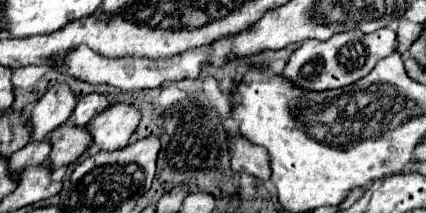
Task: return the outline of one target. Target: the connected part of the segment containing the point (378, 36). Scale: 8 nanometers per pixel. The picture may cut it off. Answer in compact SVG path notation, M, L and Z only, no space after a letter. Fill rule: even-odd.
M383 27L371 35L365 35L361 31L337 33L327 41L317 41L317 45L313 45L313 41L305 41L289 57L289 63L283 75L295 81L303 89L311 89L311 91L337 89L337 87L345 87L359 81L377 65L379 59L389 57L395 51L397 51L397 33L389 27Z

